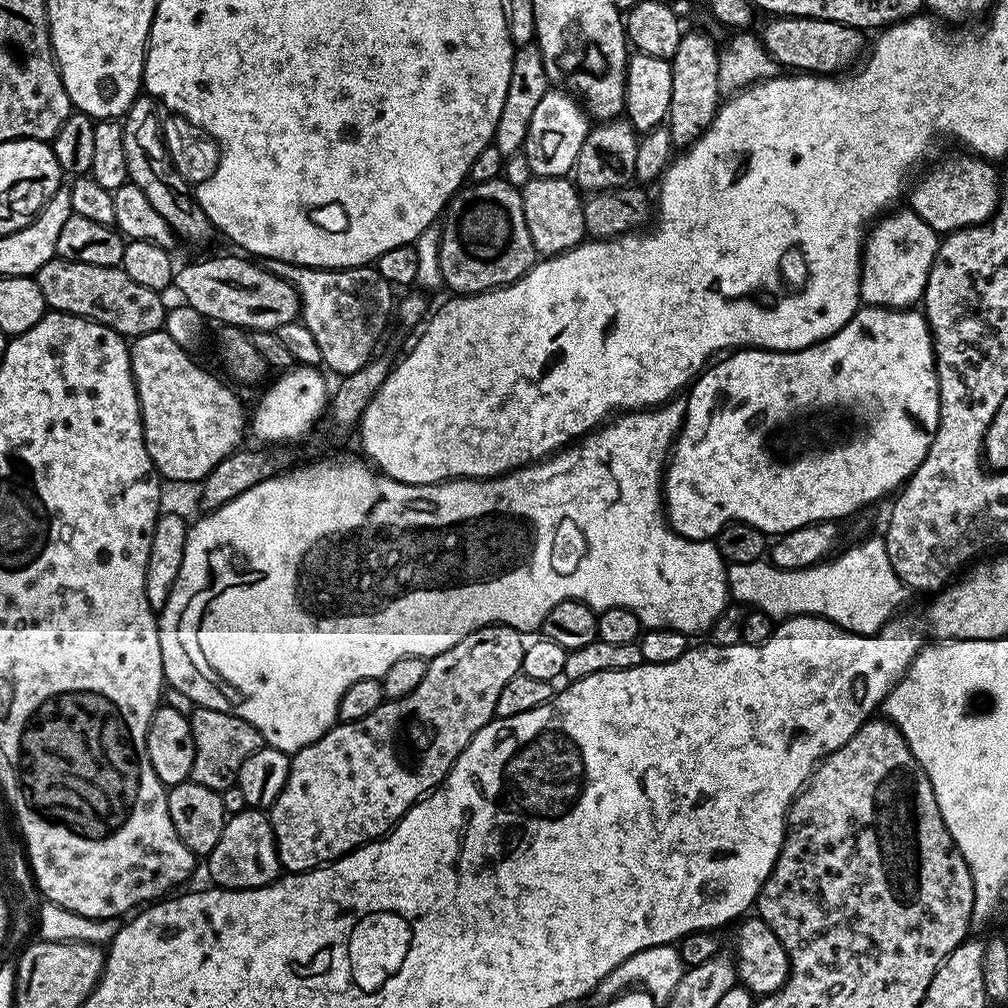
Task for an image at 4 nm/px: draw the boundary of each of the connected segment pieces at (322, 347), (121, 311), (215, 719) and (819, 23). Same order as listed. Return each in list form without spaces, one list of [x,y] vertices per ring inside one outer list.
[[[268,260],[270,274],[280,276],[300,296],[299,319],[314,334],[318,346],[320,364],[329,373],[337,372],[343,378],[362,370],[362,366],[373,359],[376,343],[388,324],[388,316],[394,312],[393,285],[382,278],[375,266],[363,268],[301,268],[286,264],[282,260]]]
[[[53,258],[37,270],[34,279],[51,311],[69,312],[72,316],[105,324],[125,338],[159,332],[164,327],[165,297],[154,290],[146,290],[146,286],[138,286],[138,282],[119,266],[86,266],[86,262]]]
[[[193,707],[188,716],[190,730],[194,734],[194,766],[191,780],[195,784],[210,786],[210,790],[222,793],[227,788],[236,787],[238,770],[242,762],[250,758],[258,749],[265,747],[262,734],[250,722],[238,718],[232,712],[223,712],[213,708]]]
[[[778,16],[769,21],[758,32],[758,39],[770,54],[770,58],[774,58],[784,70],[795,70],[800,74],[836,74],[855,65],[866,48],[865,33],[861,29],[838,22],[805,16]]]

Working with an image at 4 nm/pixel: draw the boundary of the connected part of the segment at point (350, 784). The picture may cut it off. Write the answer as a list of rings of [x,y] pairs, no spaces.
[[[488,624],[485,628],[474,630],[470,634],[466,634],[466,638],[462,638],[462,642],[450,646],[450,650],[431,657],[428,660],[428,669],[426,675],[422,677],[422,682],[418,682],[418,687],[415,690],[410,690],[410,694],[406,694],[406,698],[385,700],[382,706],[378,706],[378,710],[374,710],[374,714],[366,714],[366,718],[362,718],[358,722],[337,722],[329,728],[321,740],[310,742],[305,748],[299,748],[298,751],[291,753],[288,781],[286,786],[282,786],[282,794],[278,794],[278,798],[270,809],[272,833],[276,839],[281,869],[288,874],[310,872],[314,868],[331,864],[333,860],[339,860],[341,856],[348,855],[360,845],[371,844],[372,841],[391,832],[397,820],[417,800],[429,795],[443,781],[448,771],[452,769],[452,763],[460,757],[464,747],[474,738],[474,734],[478,734],[478,730],[482,730],[494,719],[498,706],[498,694],[502,694],[502,686],[506,686],[506,682],[510,682],[510,678],[514,678],[520,672],[525,643],[525,637],[518,629],[505,624]]]

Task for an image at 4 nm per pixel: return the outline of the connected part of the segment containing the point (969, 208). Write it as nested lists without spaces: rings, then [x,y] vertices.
[[[963,154],[964,156],[952,156],[949,160],[944,160],[937,166],[933,172],[928,172],[916,185],[911,185],[907,193],[906,200],[909,200],[911,211],[926,222],[937,234],[947,234],[957,232],[963,228],[973,228],[979,224],[986,224],[995,215],[996,209],[1000,207],[1000,190],[1002,181],[996,173],[997,165],[995,163],[982,160],[978,156]]]

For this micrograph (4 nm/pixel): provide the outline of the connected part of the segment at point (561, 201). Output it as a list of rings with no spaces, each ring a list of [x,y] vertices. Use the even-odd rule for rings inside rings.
[[[532,176],[519,190],[526,230],[530,230],[530,242],[534,242],[536,253],[544,258],[561,256],[585,243],[584,200],[580,189],[568,176]]]

